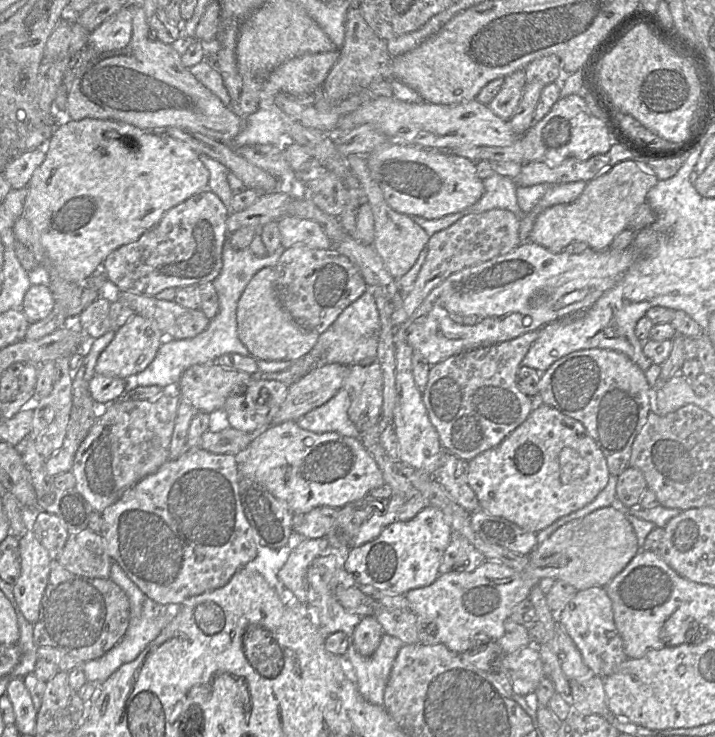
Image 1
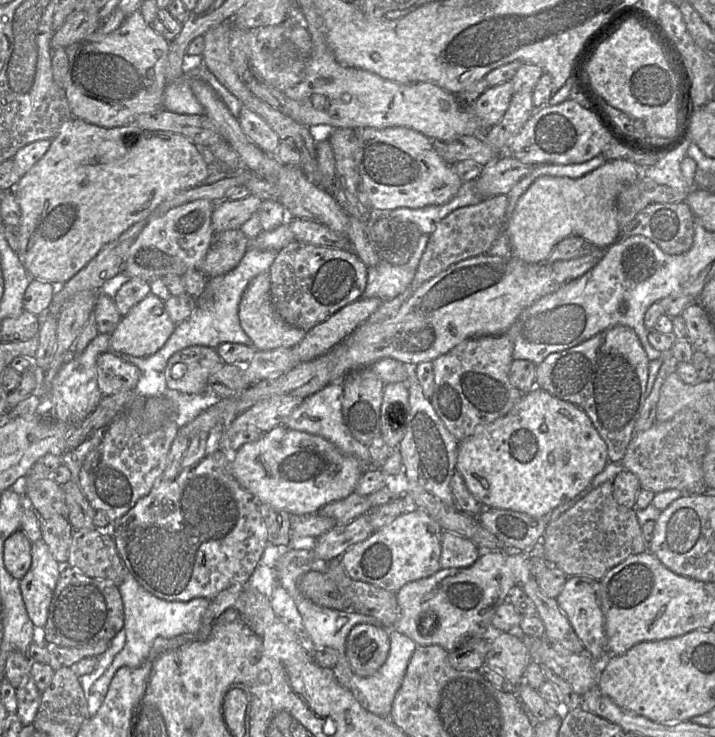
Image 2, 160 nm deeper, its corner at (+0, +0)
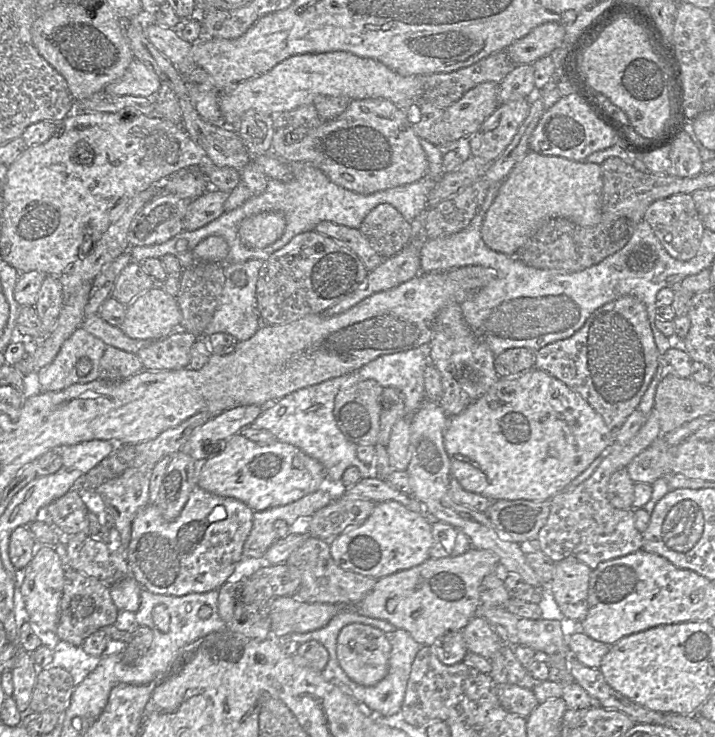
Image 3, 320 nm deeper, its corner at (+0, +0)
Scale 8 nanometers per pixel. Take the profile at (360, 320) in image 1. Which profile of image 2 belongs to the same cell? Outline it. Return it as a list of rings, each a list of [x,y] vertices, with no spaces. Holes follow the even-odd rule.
[[[386,260],[368,268],[367,284],[363,298],[379,298],[383,302],[404,293],[410,286],[416,269],[408,266],[394,266]]]

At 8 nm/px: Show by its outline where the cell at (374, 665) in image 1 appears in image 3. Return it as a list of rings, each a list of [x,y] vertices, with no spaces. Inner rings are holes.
[[[396,629],[395,633],[390,636],[390,643],[392,649],[387,675],[378,684],[372,687],[365,687],[356,683],[349,687],[357,702],[365,704],[371,711],[384,717],[401,713],[412,663],[421,647],[423,647],[417,643],[408,632],[401,629]]]

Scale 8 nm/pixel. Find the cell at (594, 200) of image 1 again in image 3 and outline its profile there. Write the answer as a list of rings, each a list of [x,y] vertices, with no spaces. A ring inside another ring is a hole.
[[[528,151],[501,182],[498,195],[483,219],[482,239],[490,249],[508,256],[516,256],[517,251],[538,228],[551,218],[566,218],[582,227],[595,226],[601,220],[602,188],[601,165]]]

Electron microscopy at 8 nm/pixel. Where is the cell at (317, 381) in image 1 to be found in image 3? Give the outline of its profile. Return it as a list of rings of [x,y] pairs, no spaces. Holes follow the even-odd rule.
[[[242,405],[226,410],[198,429],[181,452],[202,463],[216,456],[231,436],[252,425],[261,412],[261,407],[257,405]]]

